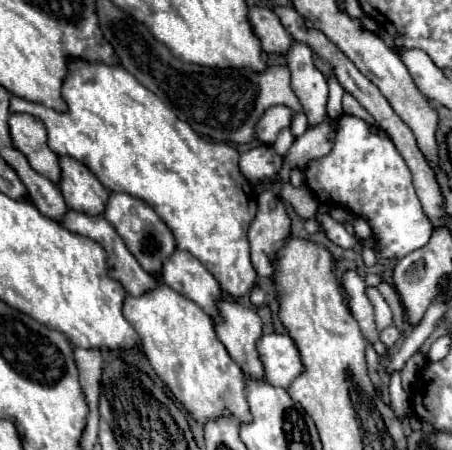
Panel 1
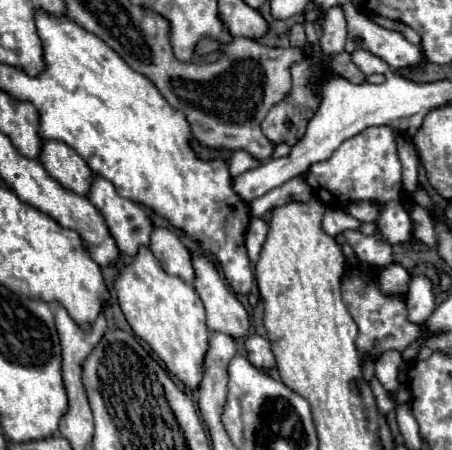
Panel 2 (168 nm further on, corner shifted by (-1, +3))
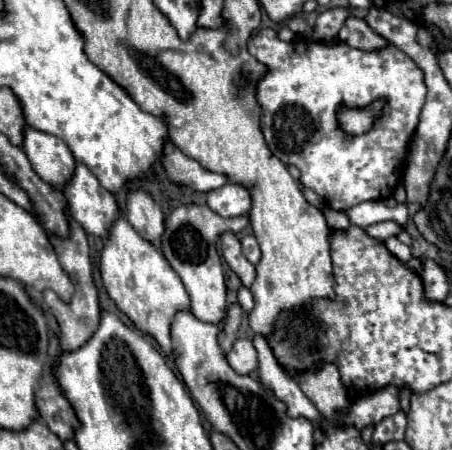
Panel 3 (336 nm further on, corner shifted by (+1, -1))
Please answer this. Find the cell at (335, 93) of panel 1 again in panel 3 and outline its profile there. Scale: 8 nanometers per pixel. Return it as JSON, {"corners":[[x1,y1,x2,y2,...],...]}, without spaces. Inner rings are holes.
{"corners":[[349,16,339,32,339,40,345,42,351,48,363,50,363,52,373,52,373,50,383,50,389,46,389,42,379,36,365,20]]}

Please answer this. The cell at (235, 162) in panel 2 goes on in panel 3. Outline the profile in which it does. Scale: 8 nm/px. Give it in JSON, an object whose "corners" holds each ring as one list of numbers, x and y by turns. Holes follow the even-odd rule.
{"corners":[[171,142,165,144,165,152,163,152,163,158,161,158,161,164,163,164,163,168,167,170,167,176,173,182,191,186,193,190,199,190,199,192,209,192,209,190,221,188,223,184,229,182,229,178,225,174,203,170,193,158,185,156]]}

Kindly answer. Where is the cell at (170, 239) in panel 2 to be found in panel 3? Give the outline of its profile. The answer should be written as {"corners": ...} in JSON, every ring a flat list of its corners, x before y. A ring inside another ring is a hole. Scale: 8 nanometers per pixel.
{"corners":[[129,192,127,196,127,212,129,224,139,232,139,236,155,246,159,246,161,236,165,232,163,212,153,202,153,198,145,192]]}

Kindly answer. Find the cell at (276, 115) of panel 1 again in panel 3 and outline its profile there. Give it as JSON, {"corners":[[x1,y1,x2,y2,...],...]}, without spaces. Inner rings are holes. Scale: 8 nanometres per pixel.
{"corners":[[273,28,261,30,255,38,249,40,249,52,263,64,269,66,265,80,257,86,257,100,261,106,261,132,267,140,269,150,285,164,293,164,301,170,301,182,315,190,331,208,349,210,365,200,385,200,397,188,403,164,407,156,409,140,415,132,419,112,425,104,425,76,423,70,399,48,389,44,381,52,361,52,349,48,347,44,321,44,307,40,283,42,277,38],[375,98,387,98,383,118,361,136,347,136,339,130,335,120,337,104,347,106,365,106]]}

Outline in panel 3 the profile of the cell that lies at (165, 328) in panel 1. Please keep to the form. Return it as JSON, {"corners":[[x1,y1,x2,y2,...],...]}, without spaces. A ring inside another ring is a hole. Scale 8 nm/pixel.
{"corners":[[119,218,109,232,109,240,101,254,101,278,107,288,109,298,117,304,117,308,129,316,129,320,141,332,155,338,161,350,175,360,175,350,171,342,171,322,177,312,187,312,191,308,189,294,181,284,181,278,159,248,143,240,125,218]]}

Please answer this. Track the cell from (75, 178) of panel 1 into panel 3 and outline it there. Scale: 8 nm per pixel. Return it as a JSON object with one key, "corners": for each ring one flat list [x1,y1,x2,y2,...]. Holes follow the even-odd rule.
{"corners":[[25,126,23,152,37,176,47,184,63,188,73,178,77,162,61,138]]}

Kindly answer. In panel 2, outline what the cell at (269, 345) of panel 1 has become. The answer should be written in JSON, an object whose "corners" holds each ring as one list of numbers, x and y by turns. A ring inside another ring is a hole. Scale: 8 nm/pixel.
{"corners":[[253,334,245,340,245,352,247,352,247,360,255,366,255,368,273,368,275,366,275,356,271,352,271,344,267,338]]}

